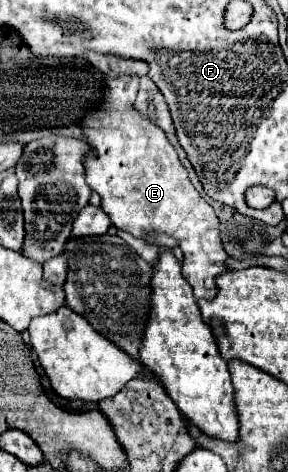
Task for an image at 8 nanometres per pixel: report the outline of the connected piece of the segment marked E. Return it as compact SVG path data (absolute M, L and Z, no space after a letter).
M115 77L105 79L105 83L109 89L101 109L83 119L85 141L93 147L93 153L85 159L87 185L101 195L101 205L117 229L137 239L147 239L155 233L177 239L183 251L183 277L193 287L195 299L217 297L215 277L229 269L229 255L223 249L213 207L193 187L163 129L133 109L139 77Z

